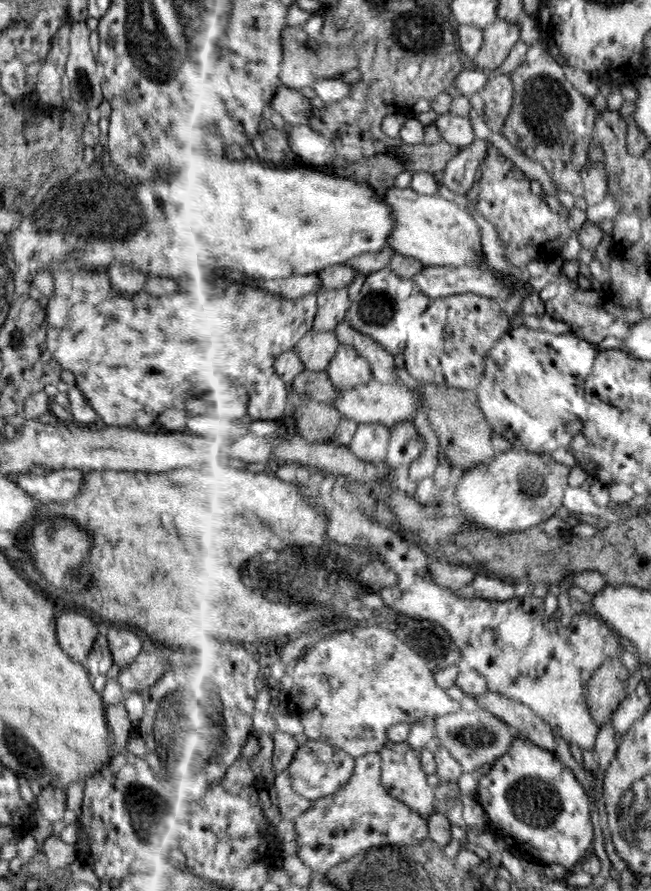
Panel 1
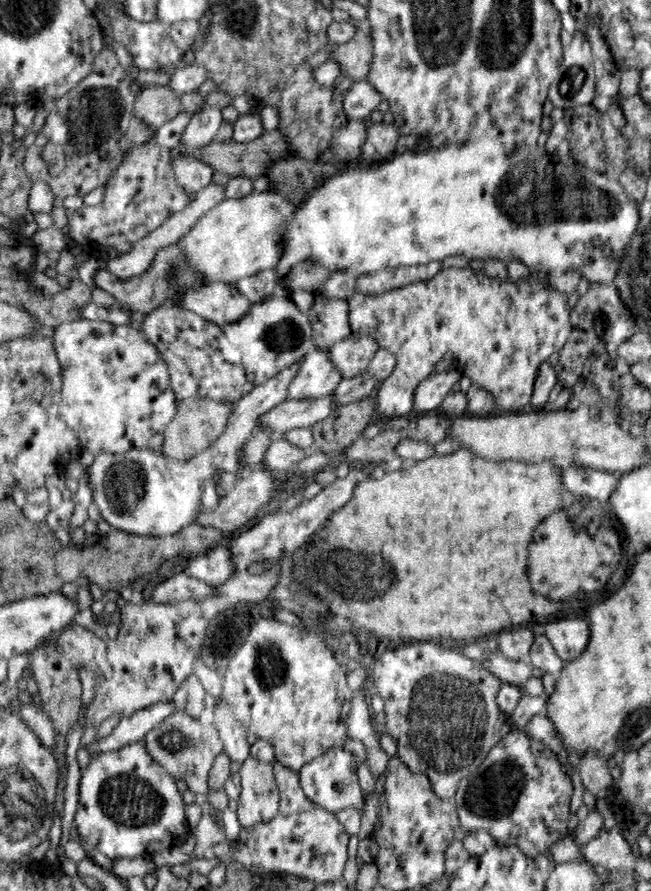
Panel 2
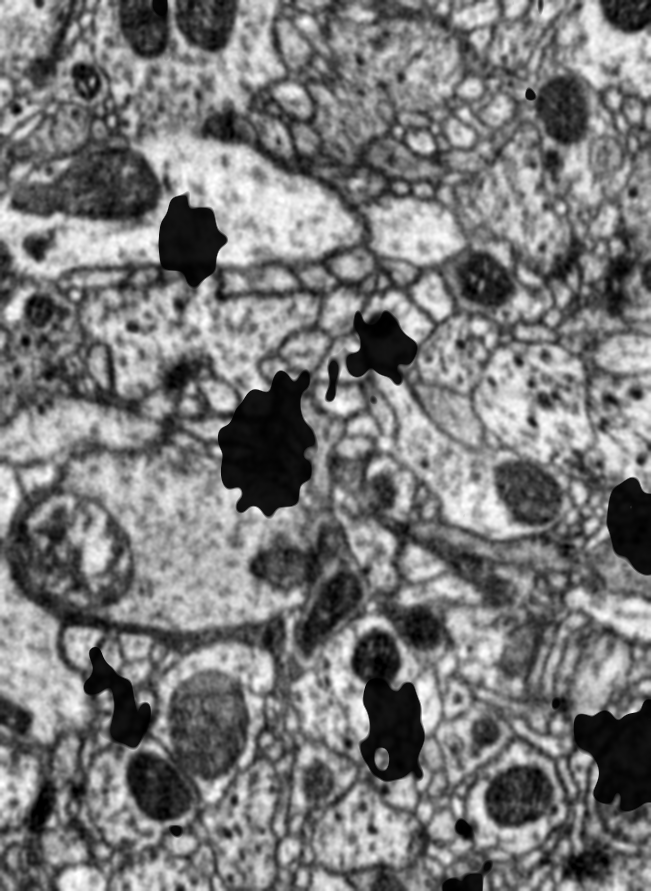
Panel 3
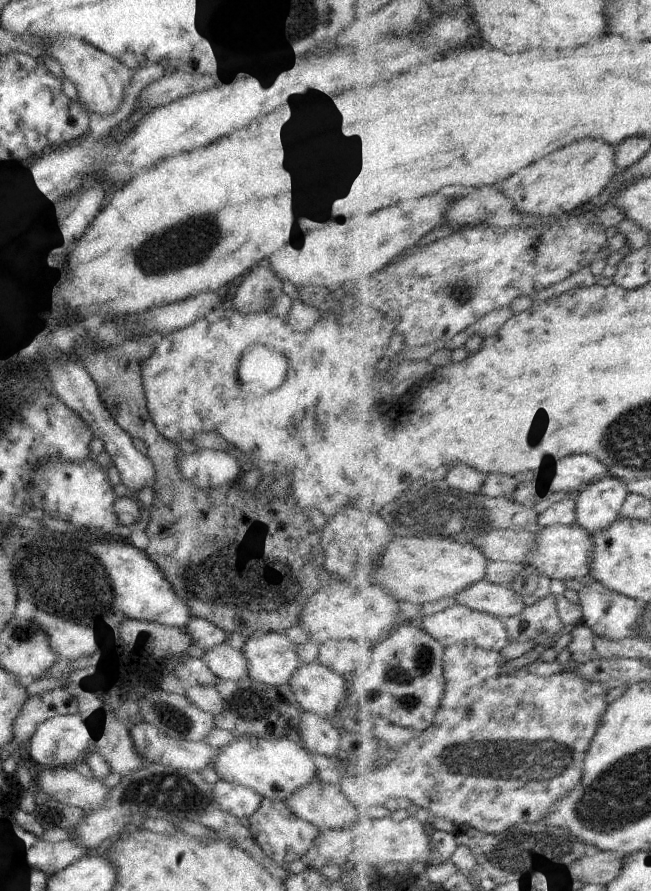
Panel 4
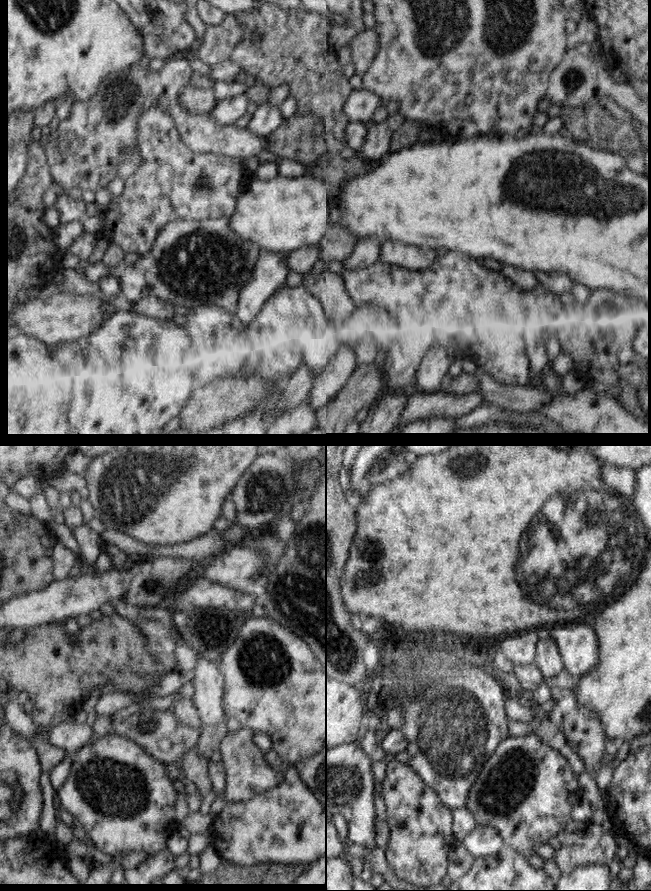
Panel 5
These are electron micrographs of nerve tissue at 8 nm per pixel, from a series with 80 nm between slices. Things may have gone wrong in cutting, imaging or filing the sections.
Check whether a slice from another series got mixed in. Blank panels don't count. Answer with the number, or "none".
4

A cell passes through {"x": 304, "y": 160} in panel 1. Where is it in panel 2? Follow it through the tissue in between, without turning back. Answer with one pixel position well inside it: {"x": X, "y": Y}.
{"x": 347, "y": 143}

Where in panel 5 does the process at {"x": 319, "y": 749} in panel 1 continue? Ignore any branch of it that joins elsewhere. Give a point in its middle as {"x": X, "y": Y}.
{"x": 341, "y": 781}

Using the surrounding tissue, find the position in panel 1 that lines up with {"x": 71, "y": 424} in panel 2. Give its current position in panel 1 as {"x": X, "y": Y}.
{"x": 576, "y": 431}

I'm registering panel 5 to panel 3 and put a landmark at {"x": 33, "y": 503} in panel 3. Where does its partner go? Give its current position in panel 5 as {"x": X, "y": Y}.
{"x": 613, "y": 503}

